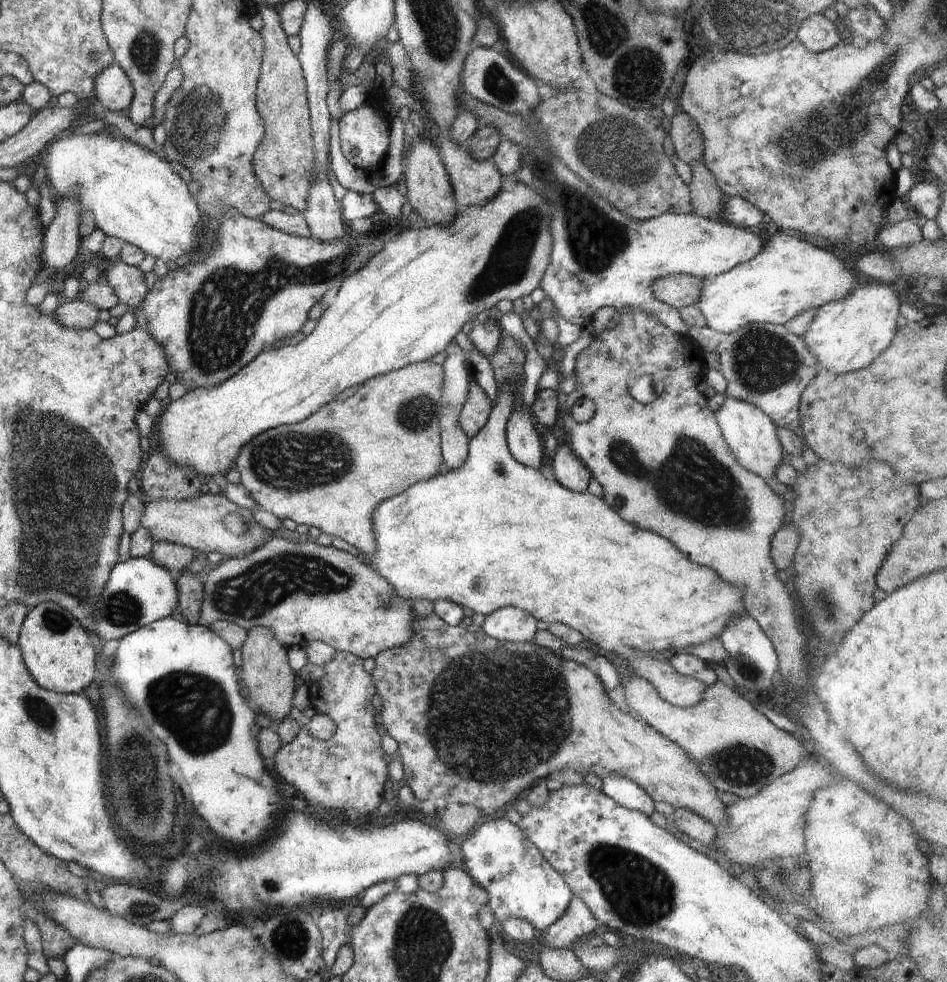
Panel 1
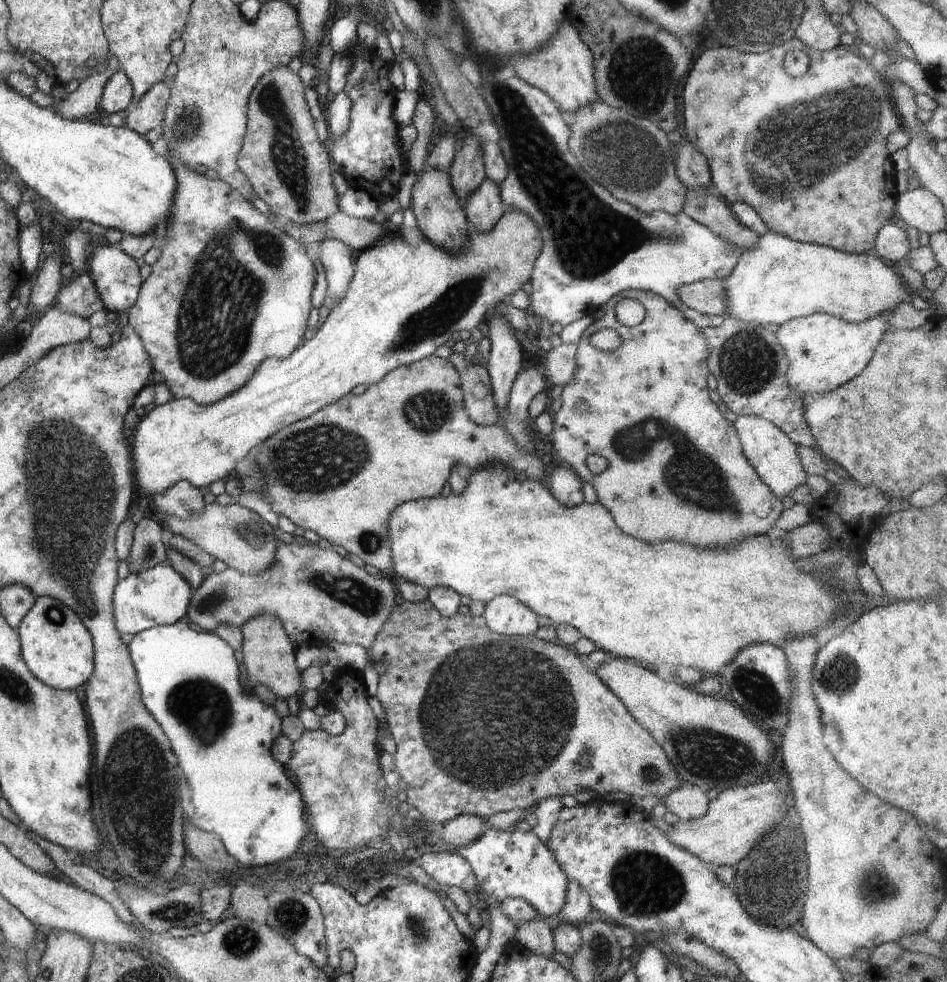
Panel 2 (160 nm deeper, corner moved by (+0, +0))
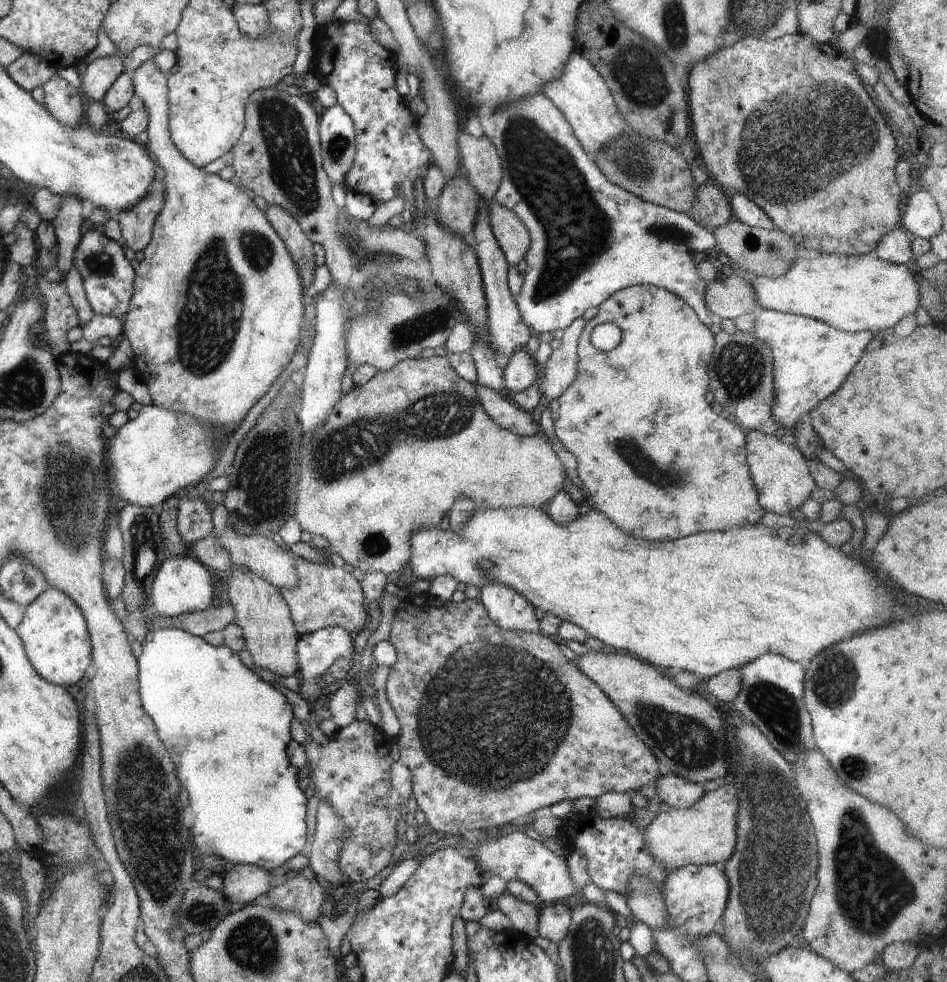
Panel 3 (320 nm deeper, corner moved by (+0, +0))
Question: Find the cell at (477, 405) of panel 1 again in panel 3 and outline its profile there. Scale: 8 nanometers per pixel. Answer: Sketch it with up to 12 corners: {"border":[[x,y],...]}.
{"border":[[474,385],[486,414],[520,436],[540,433],[536,414]]}

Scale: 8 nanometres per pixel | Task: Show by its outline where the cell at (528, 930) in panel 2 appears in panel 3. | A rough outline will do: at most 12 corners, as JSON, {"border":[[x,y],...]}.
{"border":[[507,890],[497,898],[499,911],[514,932],[538,936],[539,910]]}

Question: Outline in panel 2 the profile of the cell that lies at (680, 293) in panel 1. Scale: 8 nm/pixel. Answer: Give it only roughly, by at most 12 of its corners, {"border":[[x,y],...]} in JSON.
{"border":[[724,279],[680,287],[686,305],[705,315],[727,316]]}

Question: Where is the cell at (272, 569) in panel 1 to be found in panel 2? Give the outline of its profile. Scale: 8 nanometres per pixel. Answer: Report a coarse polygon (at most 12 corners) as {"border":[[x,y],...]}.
{"border":[[279,542],[263,575],[207,571],[185,616],[213,633],[275,614],[290,642],[369,652],[386,574]]}

